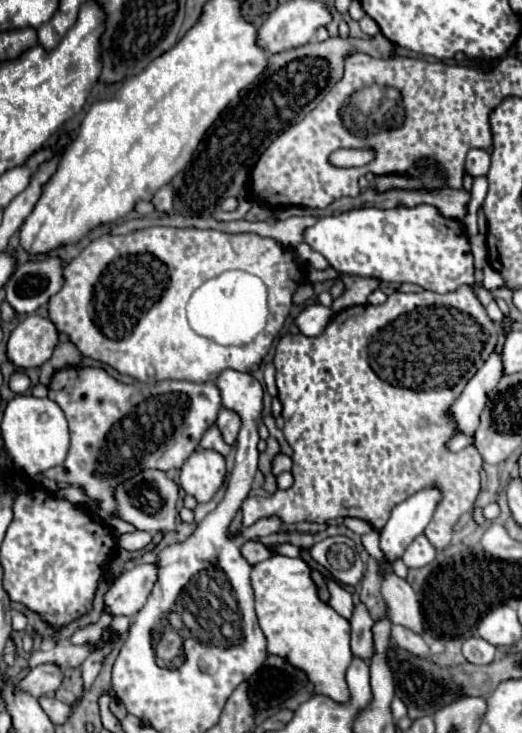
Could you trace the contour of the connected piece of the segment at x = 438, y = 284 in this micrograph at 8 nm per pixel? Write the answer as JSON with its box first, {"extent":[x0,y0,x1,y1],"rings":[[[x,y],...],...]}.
{"extent":[305,204,473,294],"rings":[[[419,204],[415,208],[359,208],[359,210],[349,210],[337,216],[325,216],[319,218],[315,226],[305,230],[305,242],[323,254],[331,268],[345,272],[345,274],[355,274],[355,276],[367,276],[367,278],[377,278],[383,282],[411,282],[417,284],[425,290],[445,294],[445,292],[455,292],[463,284],[473,286],[473,256],[471,256],[471,246],[467,236],[463,234],[463,228],[457,220],[451,220],[443,216],[435,206],[431,204]]]}

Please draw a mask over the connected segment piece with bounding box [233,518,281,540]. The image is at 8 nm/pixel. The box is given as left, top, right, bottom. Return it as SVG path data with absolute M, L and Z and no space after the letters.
M261 518L259 522L255 522L253 526L249 528L243 528L241 532L233 534L233 536L241 536L243 540L253 540L253 538L263 538L263 536L269 536L273 532L277 532L281 526L281 522L277 518Z

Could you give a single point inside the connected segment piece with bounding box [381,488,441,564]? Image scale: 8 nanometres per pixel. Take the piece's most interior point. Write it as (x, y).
(408, 519)

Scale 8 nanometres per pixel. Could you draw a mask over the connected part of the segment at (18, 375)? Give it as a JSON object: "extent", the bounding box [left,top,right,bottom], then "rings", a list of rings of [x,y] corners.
{"extent":[9,370,31,394],"rings":[[[16,370],[9,381],[10,389],[16,394],[23,394],[31,387],[31,380],[24,371]]]}

